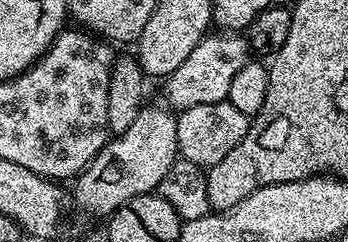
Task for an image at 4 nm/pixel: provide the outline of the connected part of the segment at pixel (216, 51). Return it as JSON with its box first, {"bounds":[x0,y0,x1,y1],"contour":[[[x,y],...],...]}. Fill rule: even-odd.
{"bounds":[164,34,251,110],"contour":[[[207,34],[187,54],[187,58],[164,81],[165,92],[169,95],[168,107],[173,110],[184,110],[191,106],[203,106],[207,102],[228,100],[231,82],[243,66],[250,63],[251,49],[248,39],[241,34]]]}

